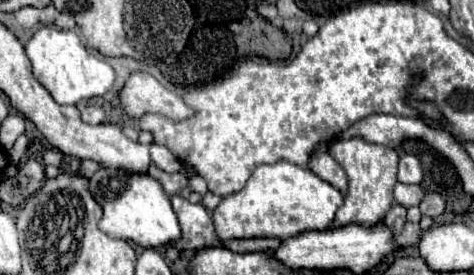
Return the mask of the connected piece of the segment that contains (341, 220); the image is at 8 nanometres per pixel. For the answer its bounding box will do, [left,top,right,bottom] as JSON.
[329,137,399,227]

